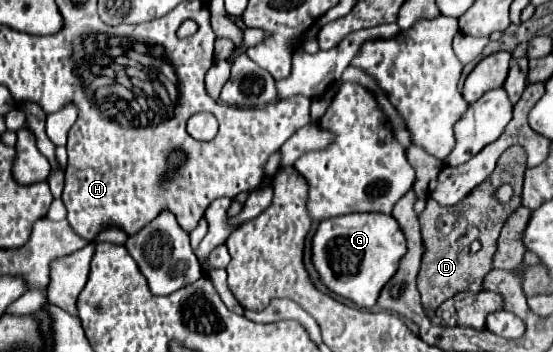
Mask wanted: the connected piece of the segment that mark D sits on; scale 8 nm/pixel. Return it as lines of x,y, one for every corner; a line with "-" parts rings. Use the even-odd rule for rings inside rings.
515,145
515,147
509,147
507,153
503,153
497,169
489,175
489,179
477,185
463,199
467,201
467,209
441,207
433,203
433,199
427,201
423,213
419,213
425,253
421,257
421,269
417,273
417,289
421,293
421,303
425,309
437,311
443,301
451,299
459,291
481,291
481,281
491,271
491,257
495,251
497,235
505,219
521,205
523,173
525,173
525,151
523,147
-
505,159
509,159
509,167
-
501,183
509,183
513,187
513,197
507,203
497,203
493,199
493,193
-
473,239
481,241
481,249
477,253
469,251
469,243

